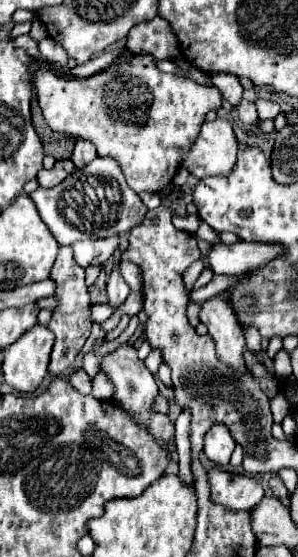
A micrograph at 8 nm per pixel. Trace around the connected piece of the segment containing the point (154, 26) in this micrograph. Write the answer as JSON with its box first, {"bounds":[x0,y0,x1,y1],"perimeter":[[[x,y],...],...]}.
{"bounds":[127,16,179,60],"perimeter":[[[155,16],[151,22],[141,22],[139,26],[133,26],[127,36],[127,48],[133,54],[151,54],[157,60],[175,60],[179,56],[179,42],[159,16]]]}

